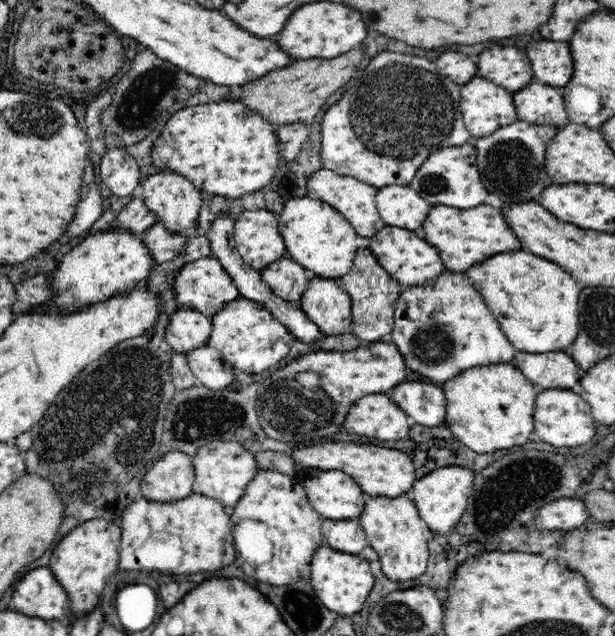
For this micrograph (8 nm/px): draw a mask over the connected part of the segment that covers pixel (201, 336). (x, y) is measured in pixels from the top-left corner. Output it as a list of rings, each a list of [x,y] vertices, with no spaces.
[[[185,309],[171,314],[164,340],[171,350],[186,354],[207,345],[211,331],[212,317]]]

